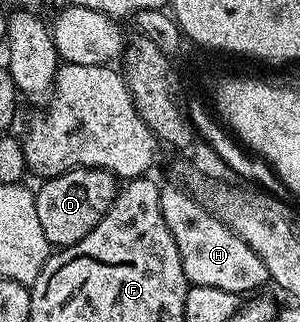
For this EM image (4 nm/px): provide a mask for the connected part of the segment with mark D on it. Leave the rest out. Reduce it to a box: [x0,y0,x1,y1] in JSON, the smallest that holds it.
[35,168,119,249]

